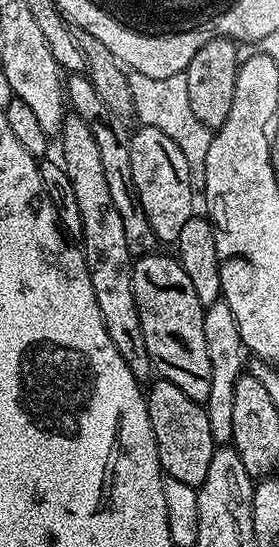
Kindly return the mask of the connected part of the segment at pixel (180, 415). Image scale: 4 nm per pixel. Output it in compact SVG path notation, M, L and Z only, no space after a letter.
M157 378L152 385L153 387L147 388L146 391L148 420L154 429L154 441L158 449L161 472L169 479L182 481L184 484L198 489L202 485L202 481L206 481L206 473L210 469L210 457L215 453L218 446L210 433L208 412L201 404L195 403L190 397L186 397L186 393L182 393L182 389L178 389L178 385L174 385L170 381Z

